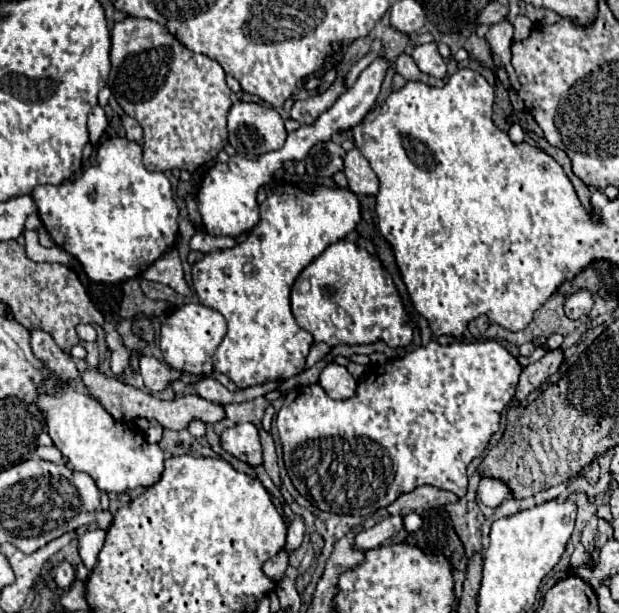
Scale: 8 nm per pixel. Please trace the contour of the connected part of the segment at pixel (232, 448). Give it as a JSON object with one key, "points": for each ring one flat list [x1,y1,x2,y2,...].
{"points":[[251,422,237,424,223,430,221,446,225,448,225,452,239,458,241,462,247,462,253,468,263,466,263,450,261,450,259,434,257,434,255,424]]}

